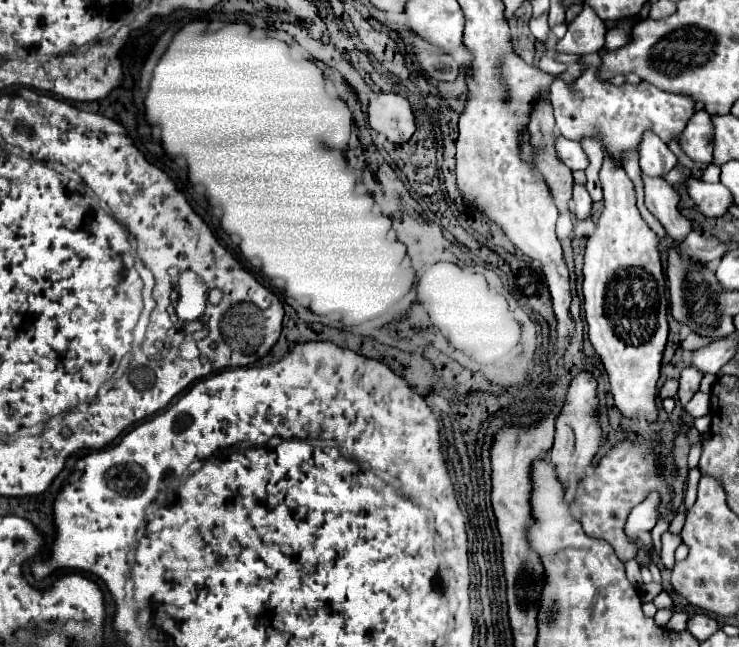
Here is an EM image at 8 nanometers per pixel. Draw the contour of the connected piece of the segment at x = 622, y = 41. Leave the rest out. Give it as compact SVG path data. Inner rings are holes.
M621 23L620 27L610 29L606 33L606 43L604 43L604 51L616 51L620 47L624 47L628 43L628 31L630 31L629 23Z

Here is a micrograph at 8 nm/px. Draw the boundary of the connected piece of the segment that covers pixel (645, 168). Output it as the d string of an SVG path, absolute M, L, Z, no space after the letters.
M646 133L640 143L640 169L648 177L664 177L676 165L676 155L654 133Z

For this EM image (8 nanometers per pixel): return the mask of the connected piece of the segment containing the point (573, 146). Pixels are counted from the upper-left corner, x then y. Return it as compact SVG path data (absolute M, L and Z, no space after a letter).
M558 135L556 149L558 149L558 159L562 159L562 163L566 163L566 167L570 167L572 171L586 169L588 159L578 141L568 141L568 139L562 139L562 135Z

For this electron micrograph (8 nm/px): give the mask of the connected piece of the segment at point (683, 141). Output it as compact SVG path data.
M700 109L696 111L696 115L688 121L686 129L682 131L680 137L680 147L682 151L696 163L710 163L712 161L712 137L714 137L714 129L712 129L712 117L708 111Z

